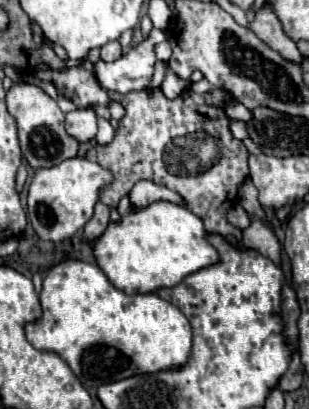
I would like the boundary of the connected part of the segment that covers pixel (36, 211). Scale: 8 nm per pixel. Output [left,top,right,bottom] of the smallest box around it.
[28,158,112,242]

